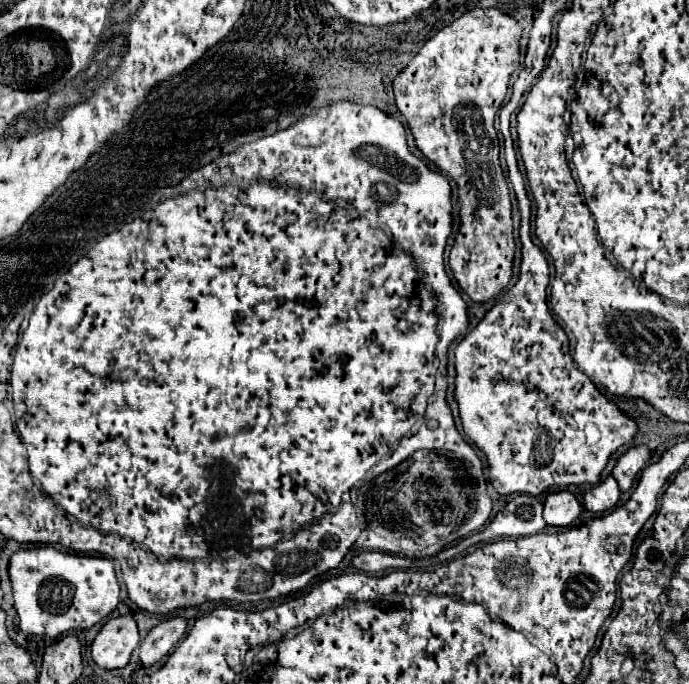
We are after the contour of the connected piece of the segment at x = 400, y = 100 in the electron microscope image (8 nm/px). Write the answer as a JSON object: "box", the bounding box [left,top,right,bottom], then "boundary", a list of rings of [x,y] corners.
{"box":[394,8,522,302],"boundary":[[[474,8],[442,28],[430,38],[412,62],[394,78],[394,98],[400,114],[406,118],[418,150],[438,170],[454,178],[458,184],[460,202],[460,228],[454,238],[448,264],[458,286],[474,300],[486,302],[500,294],[512,278],[514,260],[514,236],[512,236],[512,202],[510,190],[500,168],[500,144],[494,130],[494,118],[500,110],[510,74],[518,68],[520,52],[518,38],[522,34],[520,24],[494,8]]]}

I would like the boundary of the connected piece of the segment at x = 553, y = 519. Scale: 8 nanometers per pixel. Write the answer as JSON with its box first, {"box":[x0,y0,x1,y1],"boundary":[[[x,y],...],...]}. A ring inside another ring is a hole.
{"box":[544,492,582,528],"boundary":[[[554,492],[546,496],[544,520],[554,528],[570,528],[582,514],[582,504],[570,492]]]}

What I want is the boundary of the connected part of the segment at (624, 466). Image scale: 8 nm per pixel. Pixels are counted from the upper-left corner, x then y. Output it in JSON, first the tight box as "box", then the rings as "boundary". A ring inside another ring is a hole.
{"box":[612,446,652,492],"boundary":[[[634,446],[620,456],[620,460],[612,470],[612,476],[616,478],[622,492],[628,492],[632,488],[638,472],[642,472],[648,466],[650,458],[652,458],[652,452],[648,450],[648,446]]]}

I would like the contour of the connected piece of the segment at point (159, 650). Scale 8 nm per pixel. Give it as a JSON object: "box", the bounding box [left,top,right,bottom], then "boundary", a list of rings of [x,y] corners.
{"box":[140,616,186,668],"boundary":[[[180,616],[164,620],[158,626],[154,626],[146,634],[140,646],[142,664],[150,668],[156,662],[160,662],[170,652],[170,648],[174,648],[174,644],[184,636],[184,632],[186,632],[186,620]]]}

